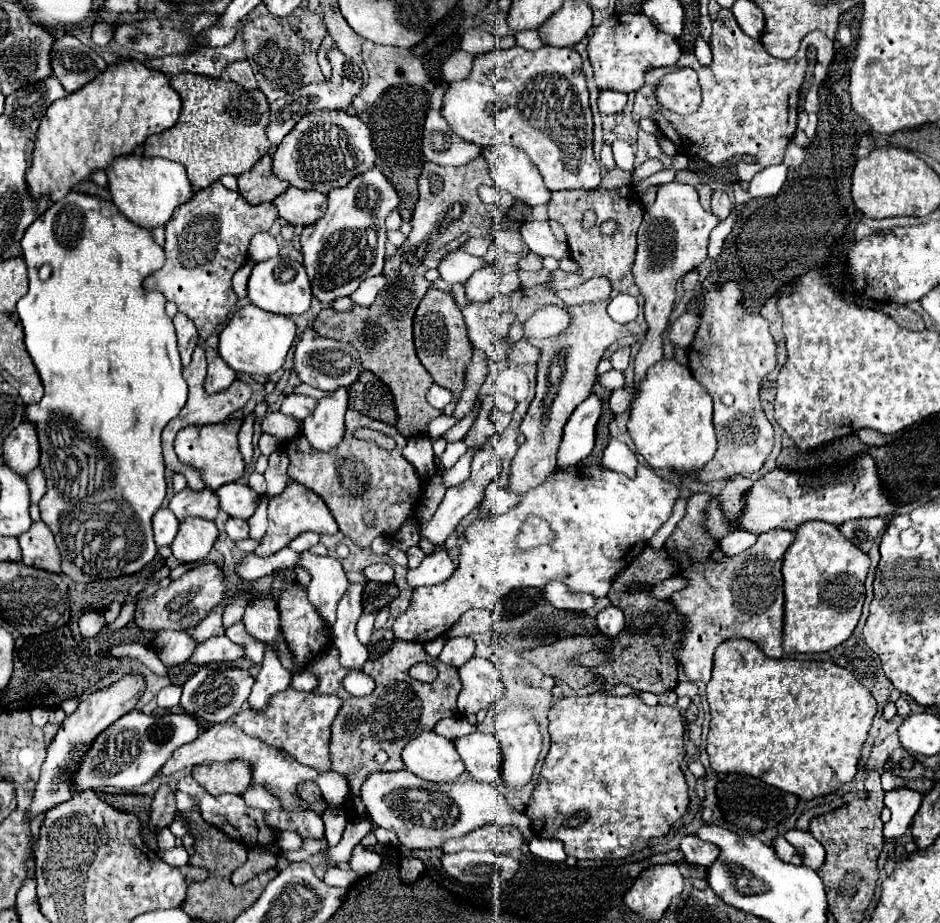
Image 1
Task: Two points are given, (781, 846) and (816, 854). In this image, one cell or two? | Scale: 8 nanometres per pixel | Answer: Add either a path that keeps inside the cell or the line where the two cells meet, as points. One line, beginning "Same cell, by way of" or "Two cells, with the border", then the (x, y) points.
Two cells, with the border (783, 834), (785, 840), (787, 840), (789, 844), (792, 844), (795, 847), (797, 854), (800, 856), (802, 865)

